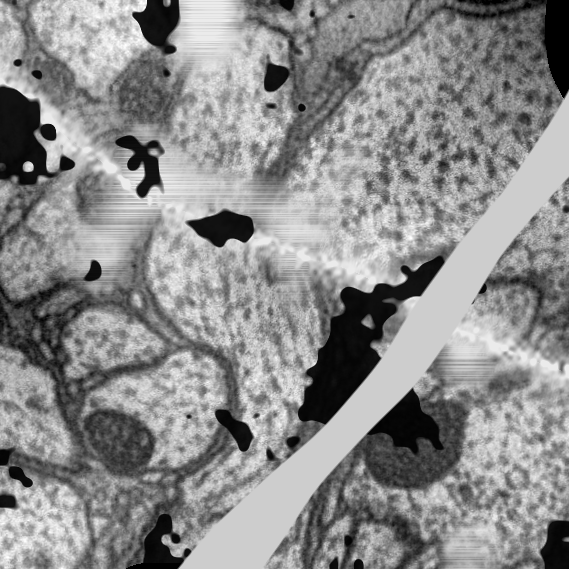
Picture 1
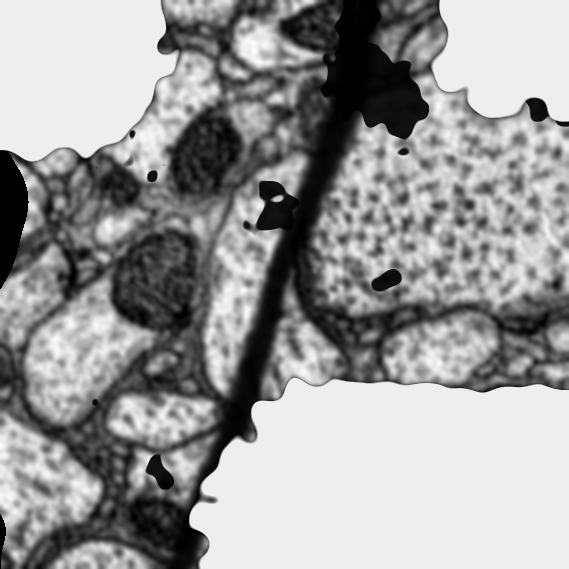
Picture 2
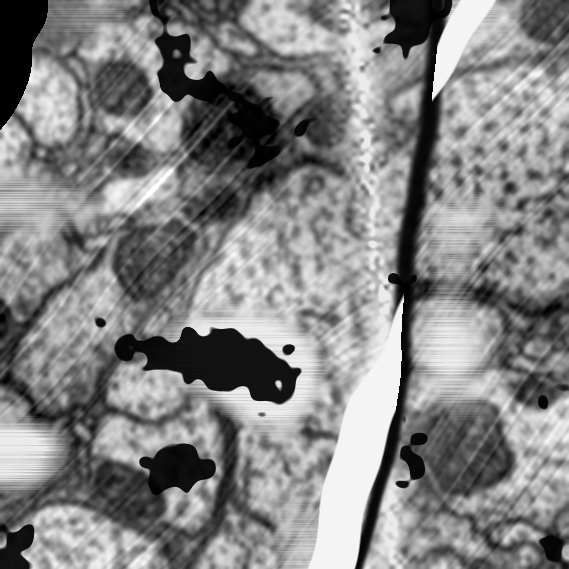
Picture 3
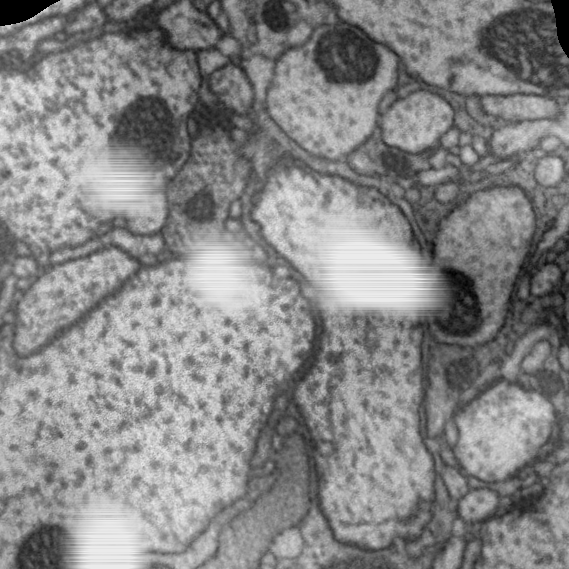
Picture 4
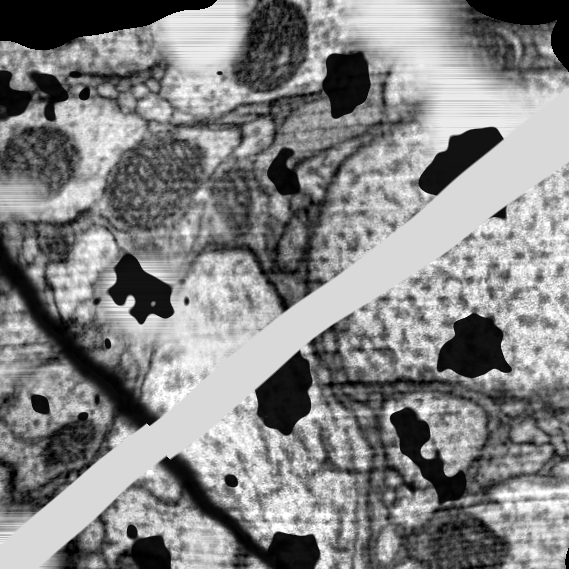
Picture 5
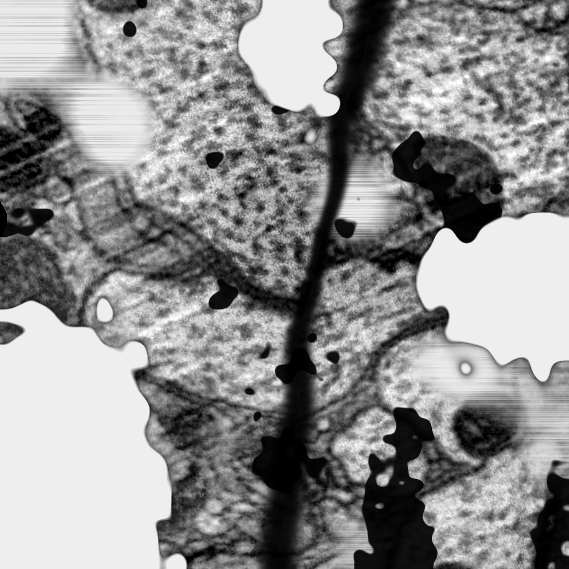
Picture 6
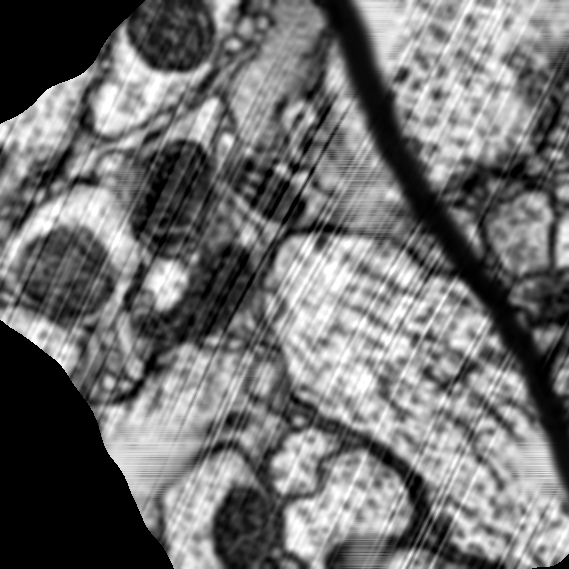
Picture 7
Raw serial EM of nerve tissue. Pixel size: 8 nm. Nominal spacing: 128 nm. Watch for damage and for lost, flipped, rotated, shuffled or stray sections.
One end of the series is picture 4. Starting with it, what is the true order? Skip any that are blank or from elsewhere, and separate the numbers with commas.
4, 6, 1, 2, 3, 5, 7

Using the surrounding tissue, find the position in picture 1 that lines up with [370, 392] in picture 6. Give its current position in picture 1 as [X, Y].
[180, 350]

